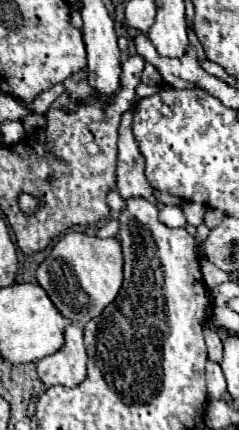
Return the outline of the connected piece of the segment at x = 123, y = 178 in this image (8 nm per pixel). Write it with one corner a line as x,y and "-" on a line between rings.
133,107
131,111
123,113
123,119
121,119
121,127
119,127
119,157
117,157
117,191
123,199
135,199
135,197
143,197
143,199
151,199
151,203
155,203
159,209
163,209
165,205
155,197
153,193
153,187
147,183
145,175
143,175
143,167
145,167
145,161
143,161
143,155
139,153
139,147
137,147
137,141
133,139
133,133
131,133
131,115
133,113

